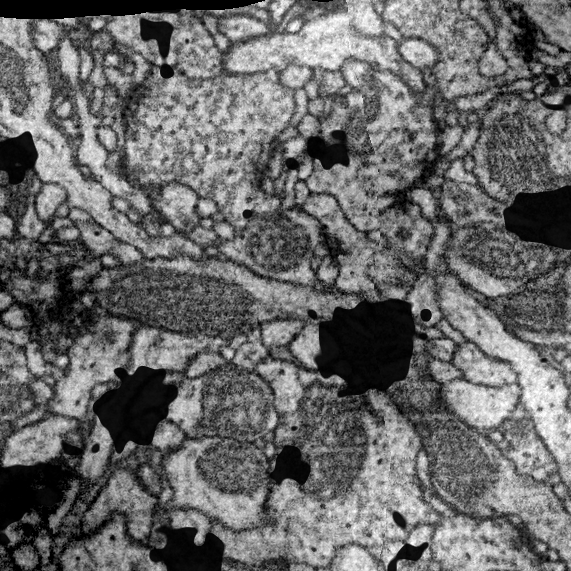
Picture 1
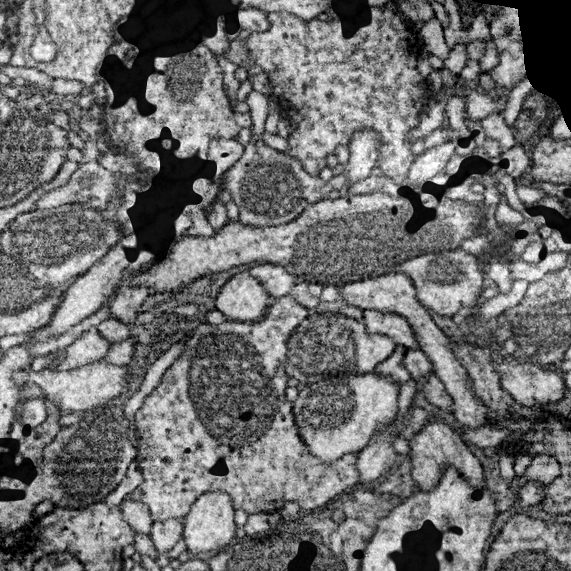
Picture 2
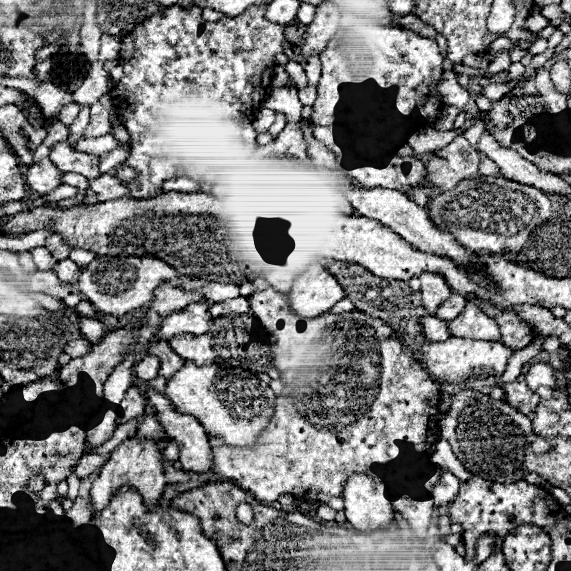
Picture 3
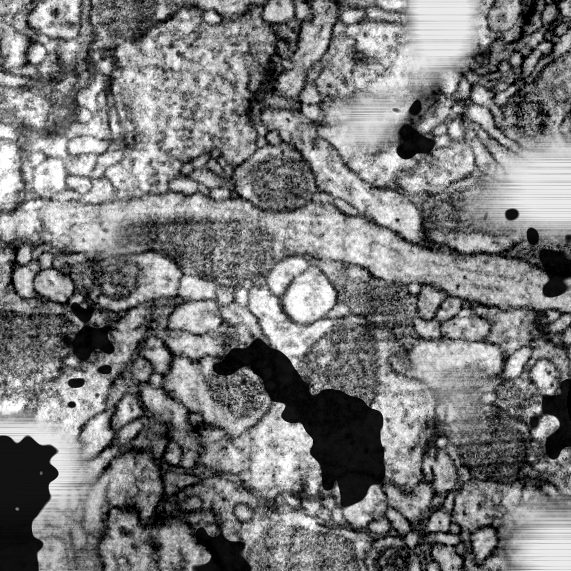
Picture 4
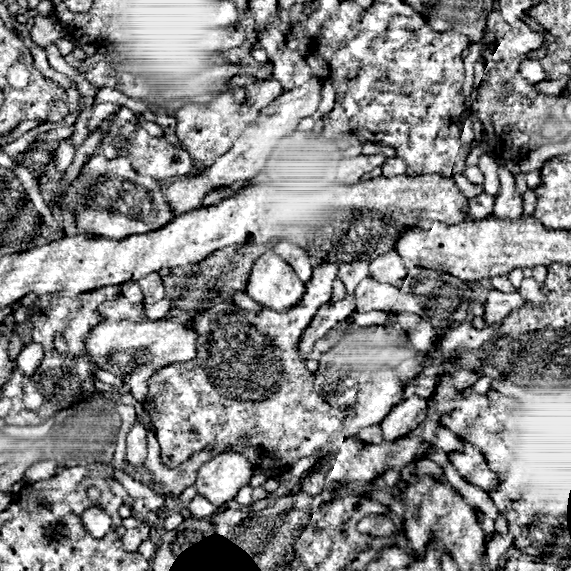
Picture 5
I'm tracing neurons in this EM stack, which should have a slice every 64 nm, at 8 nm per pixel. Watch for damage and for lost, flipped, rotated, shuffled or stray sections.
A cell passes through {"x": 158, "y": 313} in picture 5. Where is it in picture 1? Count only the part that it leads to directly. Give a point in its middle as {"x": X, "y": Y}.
{"x": 441, "y": 371}

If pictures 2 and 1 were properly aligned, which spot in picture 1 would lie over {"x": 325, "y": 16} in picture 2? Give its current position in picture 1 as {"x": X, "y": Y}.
{"x": 216, "y": 74}

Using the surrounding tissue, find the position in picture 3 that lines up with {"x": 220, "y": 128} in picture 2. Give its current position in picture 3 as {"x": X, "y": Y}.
{"x": 328, "y": 114}

